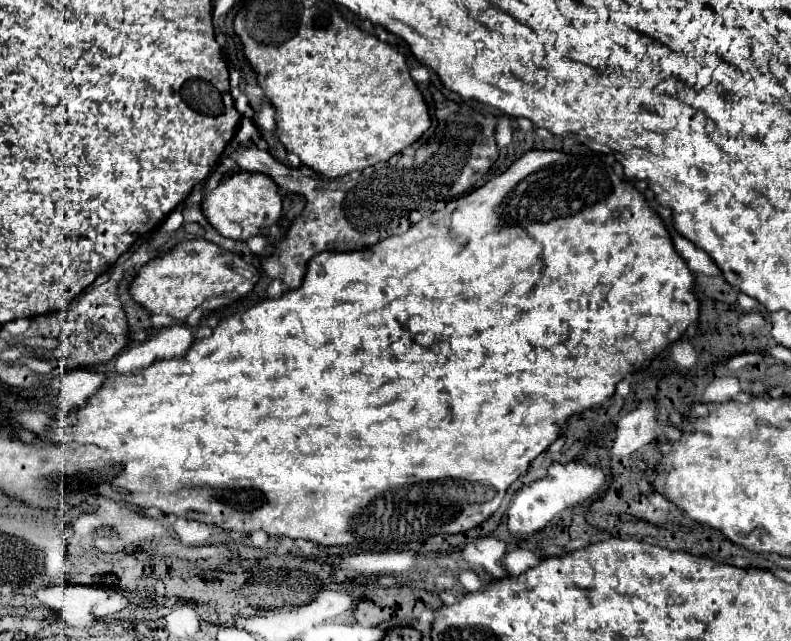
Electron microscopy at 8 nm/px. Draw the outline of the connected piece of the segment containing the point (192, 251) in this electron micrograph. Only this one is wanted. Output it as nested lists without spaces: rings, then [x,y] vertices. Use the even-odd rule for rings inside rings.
[[[190,239],[144,263],[130,285],[130,295],[148,313],[164,313],[184,325],[196,327],[212,311],[246,297],[258,279],[260,271],[238,253],[226,251],[206,239]]]

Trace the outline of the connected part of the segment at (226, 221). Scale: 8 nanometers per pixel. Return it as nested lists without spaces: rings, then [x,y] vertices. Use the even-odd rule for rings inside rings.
[[[240,171],[230,177],[222,177],[216,189],[204,189],[202,193],[202,213],[208,223],[224,237],[246,241],[252,235],[258,235],[260,227],[268,229],[278,223],[282,197],[278,193],[278,185],[264,173],[248,173]]]

